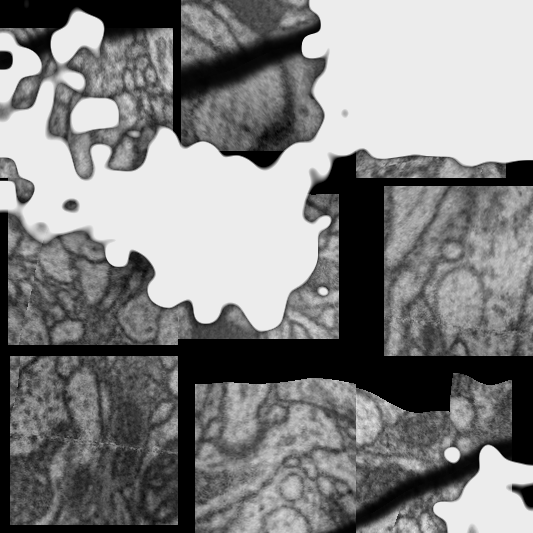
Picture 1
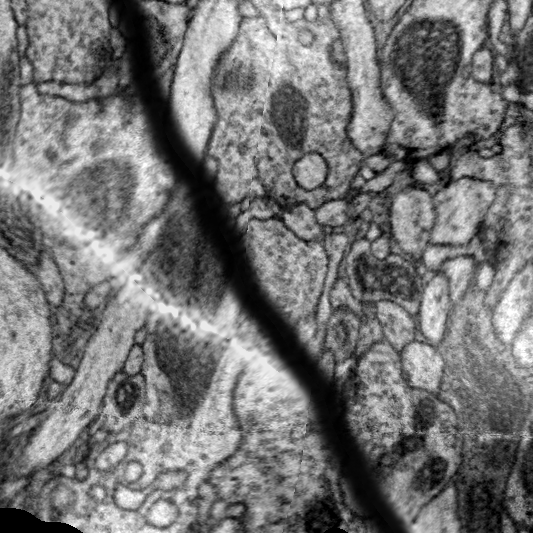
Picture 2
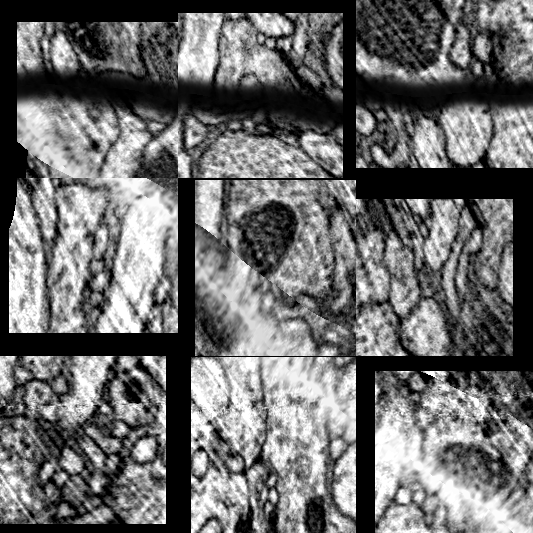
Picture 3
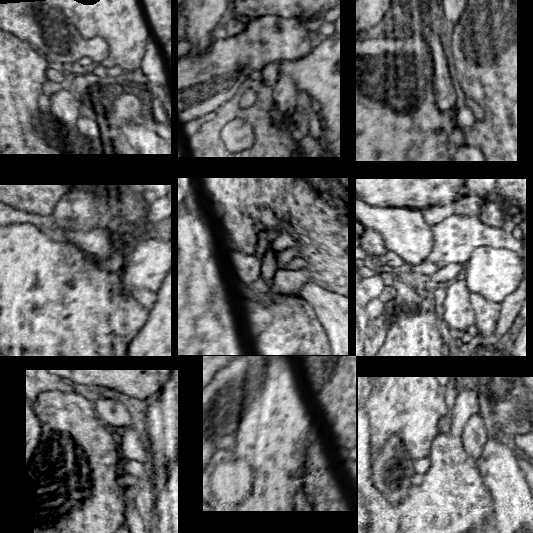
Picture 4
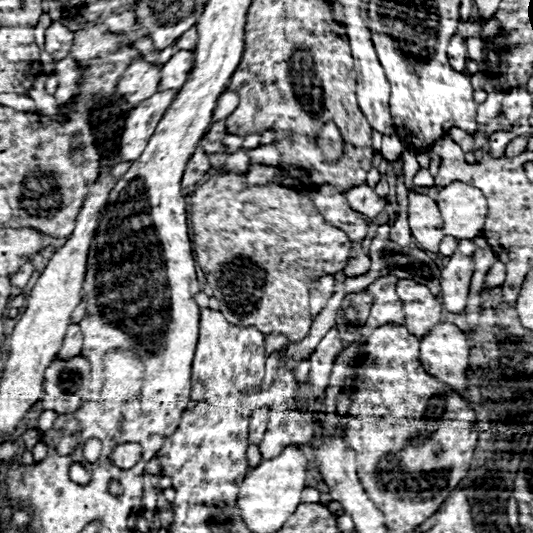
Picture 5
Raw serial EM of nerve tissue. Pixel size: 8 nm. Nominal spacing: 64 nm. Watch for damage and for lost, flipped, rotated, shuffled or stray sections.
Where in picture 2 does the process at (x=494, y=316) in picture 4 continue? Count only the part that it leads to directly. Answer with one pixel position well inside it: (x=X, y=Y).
(x=433, y=316)

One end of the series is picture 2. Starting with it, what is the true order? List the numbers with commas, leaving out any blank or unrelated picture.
2, 5, 3, 1, 4

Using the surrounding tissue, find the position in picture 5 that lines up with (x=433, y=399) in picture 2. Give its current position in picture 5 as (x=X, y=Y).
(x=453, y=385)

